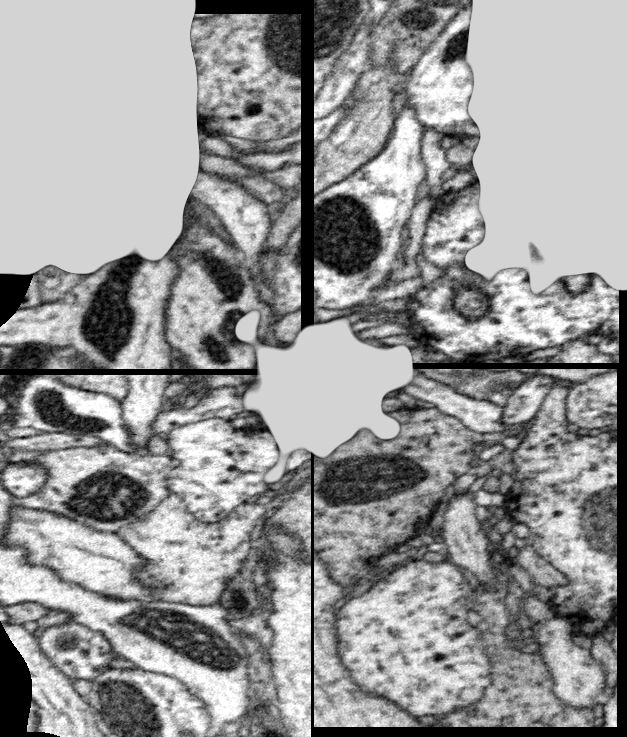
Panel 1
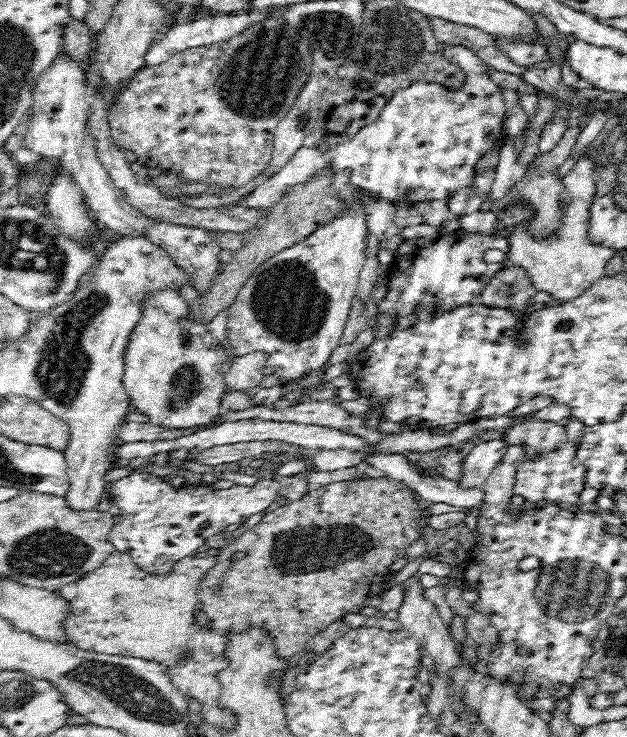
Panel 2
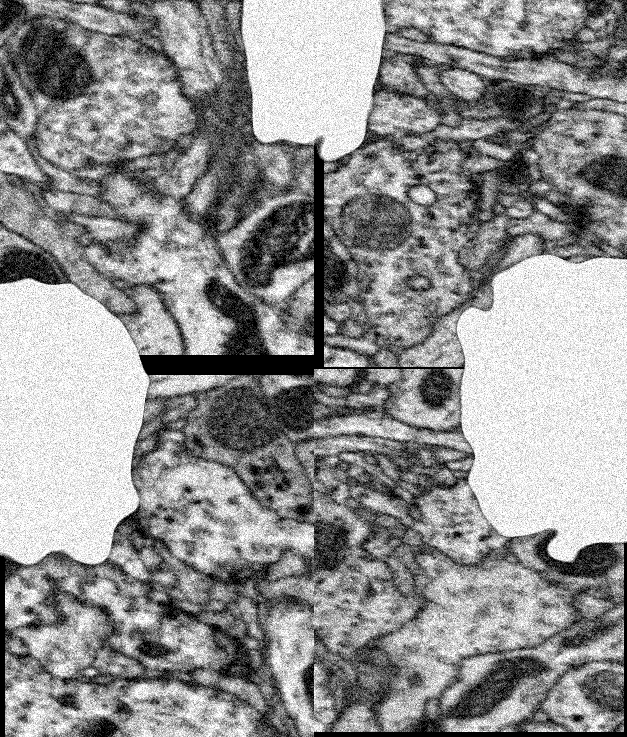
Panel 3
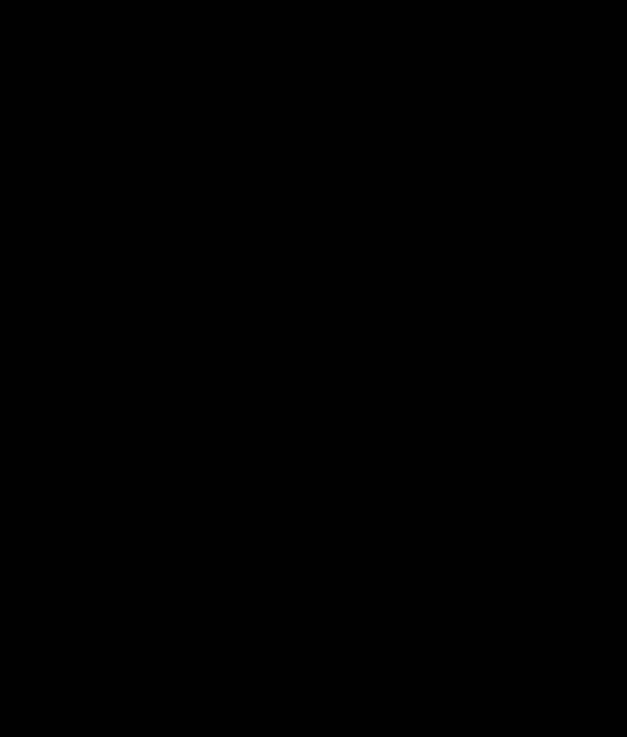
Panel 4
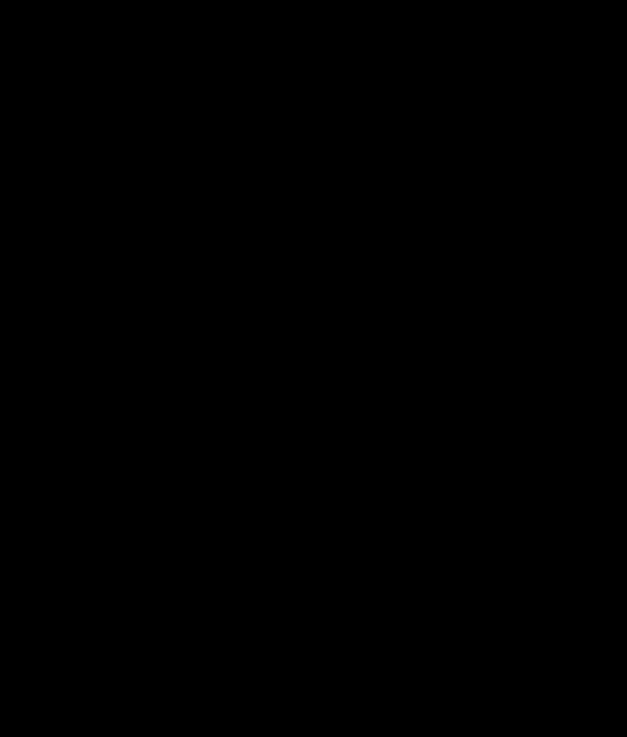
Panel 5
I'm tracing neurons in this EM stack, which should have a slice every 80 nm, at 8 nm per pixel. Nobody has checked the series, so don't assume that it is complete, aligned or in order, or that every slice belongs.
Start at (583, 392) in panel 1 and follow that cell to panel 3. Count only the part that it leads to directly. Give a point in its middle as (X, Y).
(389, 114)

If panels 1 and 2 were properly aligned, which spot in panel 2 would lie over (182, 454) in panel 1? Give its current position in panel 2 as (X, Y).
(125, 507)

